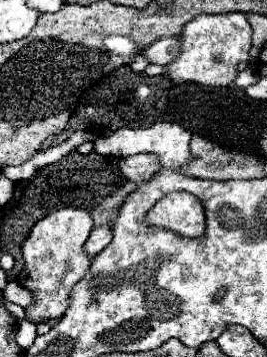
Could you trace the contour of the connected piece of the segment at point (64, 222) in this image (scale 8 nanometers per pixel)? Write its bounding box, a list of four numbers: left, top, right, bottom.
[17,208,93,324]

